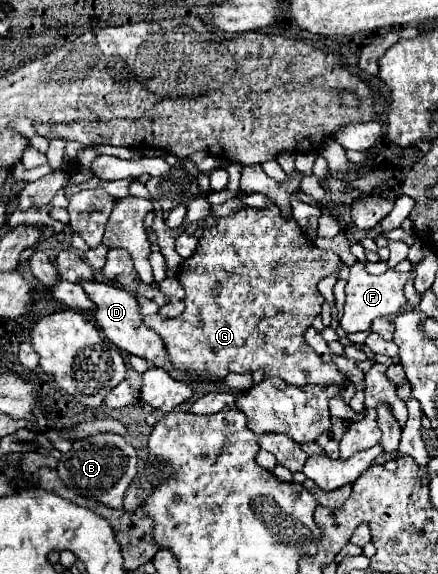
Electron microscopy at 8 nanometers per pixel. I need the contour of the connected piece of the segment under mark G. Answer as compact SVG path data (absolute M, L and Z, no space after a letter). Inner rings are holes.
M270 200L264 210L244 208L232 216L218 218L218 224L212 226L212 234L204 230L198 250L182 262L182 272L178 276L186 292L184 314L172 320L153 314L144 317L143 322L160 334L172 368L186 372L198 382L220 382L230 372L254 374L258 370L262 370L264 376L276 376L294 386L304 386L306 382L344 382L346 376L338 372L334 364L324 364L304 340L304 332L312 326L314 316L320 314L320 306L324 304L316 284L324 276L330 276L338 264L340 258L334 252L318 250L296 220L284 220Z

